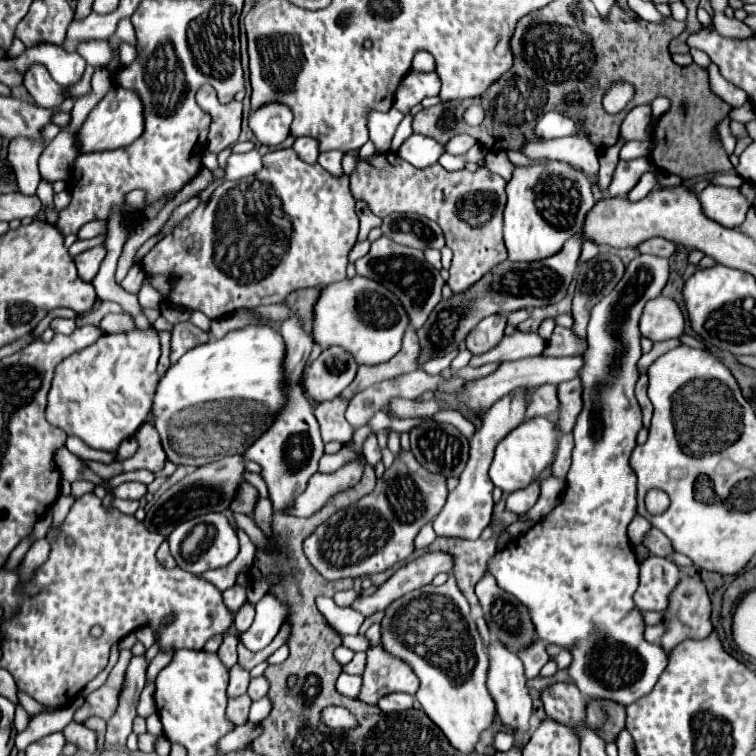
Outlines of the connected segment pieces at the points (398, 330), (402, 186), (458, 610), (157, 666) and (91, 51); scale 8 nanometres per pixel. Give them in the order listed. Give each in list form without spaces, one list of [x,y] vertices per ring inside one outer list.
[[[355,275],[353,279],[343,279],[339,283],[331,283],[321,289],[319,299],[313,307],[313,333],[311,335],[313,335],[313,341],[321,349],[329,349],[337,345],[343,351],[347,351],[359,365],[379,365],[399,353],[401,339],[407,327],[409,327],[407,313],[403,311],[399,299],[391,291],[387,291],[383,285],[379,285],[377,281]]]
[[[377,153],[371,157],[357,157],[357,167],[349,175],[349,187],[355,199],[365,201],[375,215],[385,217],[391,213],[419,213],[433,219],[445,237],[445,245],[453,251],[449,287],[453,291],[465,291],[471,283],[477,283],[491,267],[507,259],[503,243],[503,207],[507,203],[505,185],[499,175],[491,175],[487,169],[475,173],[463,169],[449,173],[439,163],[417,169],[403,161],[397,153]]]
[[[449,575],[447,583],[441,587],[427,585],[407,593],[405,597],[397,599],[391,607],[385,611],[385,619],[381,621],[383,631],[383,647],[391,651],[391,655],[399,655],[399,659],[407,659],[411,663],[411,669],[421,679],[421,687],[415,695],[415,699],[421,703],[423,711],[431,717],[431,721],[443,731],[443,735],[449,739],[449,743],[459,753],[471,753],[475,751],[475,745],[485,729],[491,727],[495,717],[495,701],[491,699],[491,693],[487,689],[487,671],[489,671],[489,657],[485,653],[485,647],[481,643],[477,625],[469,613],[469,603],[459,591],[455,579]]]
[[[169,649],[169,651],[159,651],[159,653],[151,659],[151,663],[149,663],[149,667],[147,667],[147,681],[149,681],[149,683],[155,683],[157,673],[171,663],[173,655],[175,655],[175,651]]]
[[[89,39],[89,41],[81,41],[77,45],[77,53],[93,67],[107,67],[111,61],[111,49],[107,41],[99,41],[99,39]]]

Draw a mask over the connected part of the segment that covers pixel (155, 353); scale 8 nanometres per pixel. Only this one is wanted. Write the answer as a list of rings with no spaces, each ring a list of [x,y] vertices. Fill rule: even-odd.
[[[153,327],[103,335],[97,343],[57,365],[49,391],[47,419],[63,427],[67,435],[81,437],[89,447],[115,453],[121,441],[133,437],[147,419],[159,381],[159,355],[159,331]]]

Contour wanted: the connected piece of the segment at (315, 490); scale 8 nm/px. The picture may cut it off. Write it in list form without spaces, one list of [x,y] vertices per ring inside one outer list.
[[[353,461],[345,467],[341,467],[335,473],[315,473],[309,483],[307,489],[295,499],[295,503],[291,507],[287,507],[283,513],[287,515],[297,515],[297,517],[309,517],[315,511],[319,511],[319,507],[323,507],[337,491],[343,491],[351,485],[355,485],[361,479],[363,473],[363,465]]]

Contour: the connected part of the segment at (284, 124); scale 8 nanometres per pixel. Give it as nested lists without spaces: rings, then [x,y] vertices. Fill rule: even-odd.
[[[269,103],[267,107],[259,107],[259,109],[251,111],[251,115],[249,115],[249,127],[251,127],[251,131],[255,133],[257,141],[261,145],[267,145],[267,147],[277,147],[277,145],[281,145],[289,137],[291,121],[293,121],[293,113],[283,103]]]

